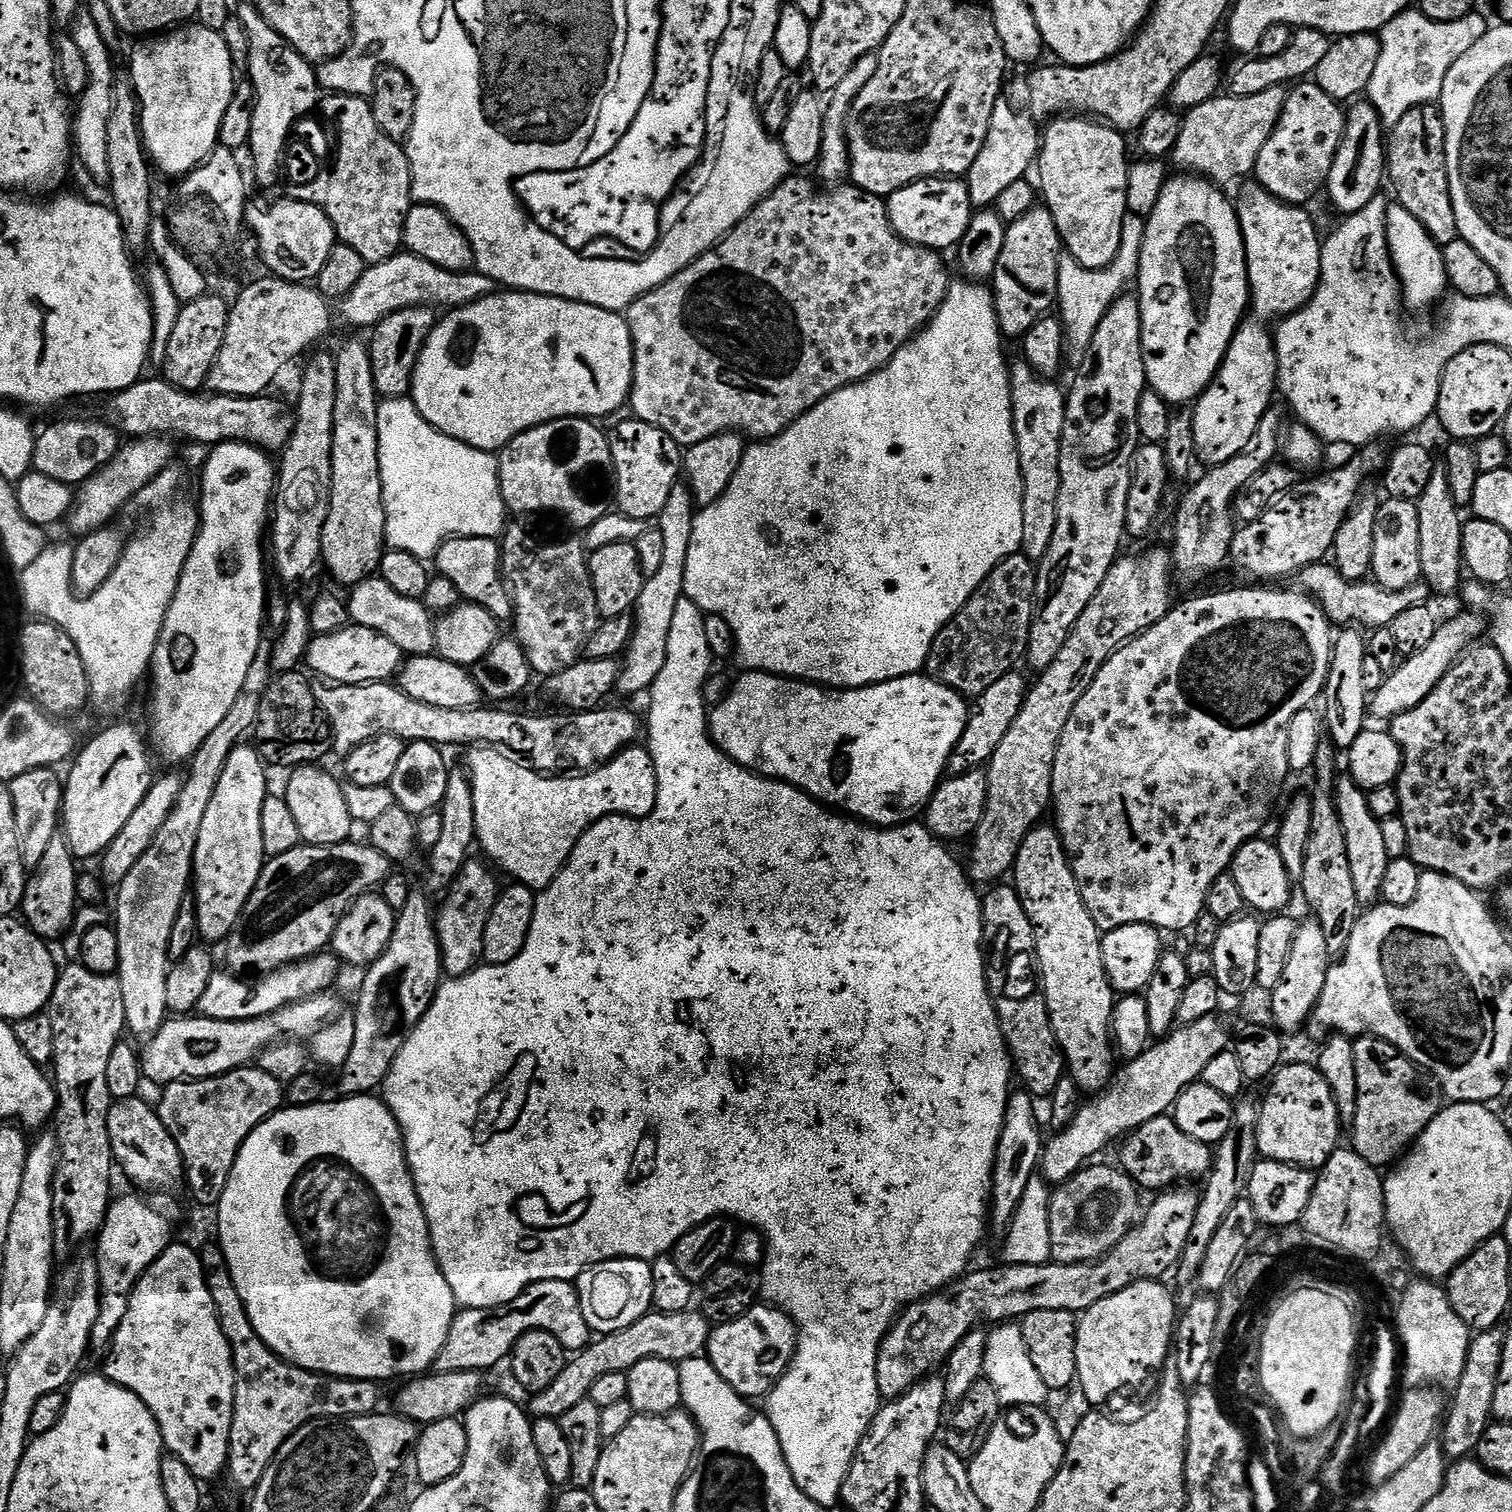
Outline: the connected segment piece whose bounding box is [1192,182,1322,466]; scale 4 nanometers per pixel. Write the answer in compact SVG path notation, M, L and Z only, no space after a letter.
M1255 182L1241 183L1239 188L1234 203L1244 235L1250 315L1236 331L1212 384L1194 404L1194 446L1199 463L1204 466L1225 464L1254 438L1260 419L1273 407L1272 392L1274 396L1278 388L1276 345L1270 325L1307 306L1320 282L1322 240L1316 237L1311 214L1304 212L1308 210L1285 204Z

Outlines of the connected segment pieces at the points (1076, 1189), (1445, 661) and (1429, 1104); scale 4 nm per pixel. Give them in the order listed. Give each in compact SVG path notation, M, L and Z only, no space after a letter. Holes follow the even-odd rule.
M1095 1164L1081 1168L1065 1184L1059 1185L1051 1193L1048 1202L1048 1229L1051 1259L1055 1263L1090 1264L1093 1260L1100 1260L1108 1255L1114 1246L1118 1246L1118 1242L1122 1242L1124 1235L1132 1231L1137 1223L1138 1213L1141 1211L1141 1189L1119 1167L1111 1168L1108 1164Z
M1464 612L1461 616L1446 621L1445 624L1443 621L1437 627L1434 638L1430 638L1430 643L1422 650L1418 650L1418 654L1397 663L1396 669L1385 675L1384 684L1379 690L1371 693L1371 715L1373 717L1376 715L1378 719L1388 722L1393 716L1402 714L1422 703L1434 690L1434 686L1438 686L1438 682L1442 682L1442 678L1452 669L1453 664L1464 655L1466 649L1475 645L1483 637L1480 636L1483 632L1485 635L1486 620L1483 615L1480 616L1475 616L1472 612ZM1483 619L1485 620L1485 628Z
M1362 1036L1355 1041L1354 1066L1358 1073L1358 1106L1350 1122L1350 1147L1377 1170L1384 1170L1415 1144L1445 1107L1446 1100L1440 1085L1427 1072L1403 1056L1393 1044L1376 1036Z

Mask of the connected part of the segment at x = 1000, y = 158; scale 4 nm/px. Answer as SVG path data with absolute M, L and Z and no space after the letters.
M1004 98L997 100L994 114L990 118L990 130L986 134L986 142L974 166L970 166L966 177L972 207L976 210L995 205L998 194L1002 194L1006 186L1025 179L1031 168L1033 171L1038 160L1042 132L1037 121L1027 111L1019 112L1014 105L1007 104L1006 100Z

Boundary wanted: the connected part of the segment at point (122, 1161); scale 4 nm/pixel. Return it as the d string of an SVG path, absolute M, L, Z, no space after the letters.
M141 1098L118 1100L113 1103L108 1115L110 1146L113 1161L140 1188L153 1188L160 1192L163 1188L172 1188L184 1179L184 1163L180 1157L170 1130L162 1126L162 1118L155 1107L152 1108Z

